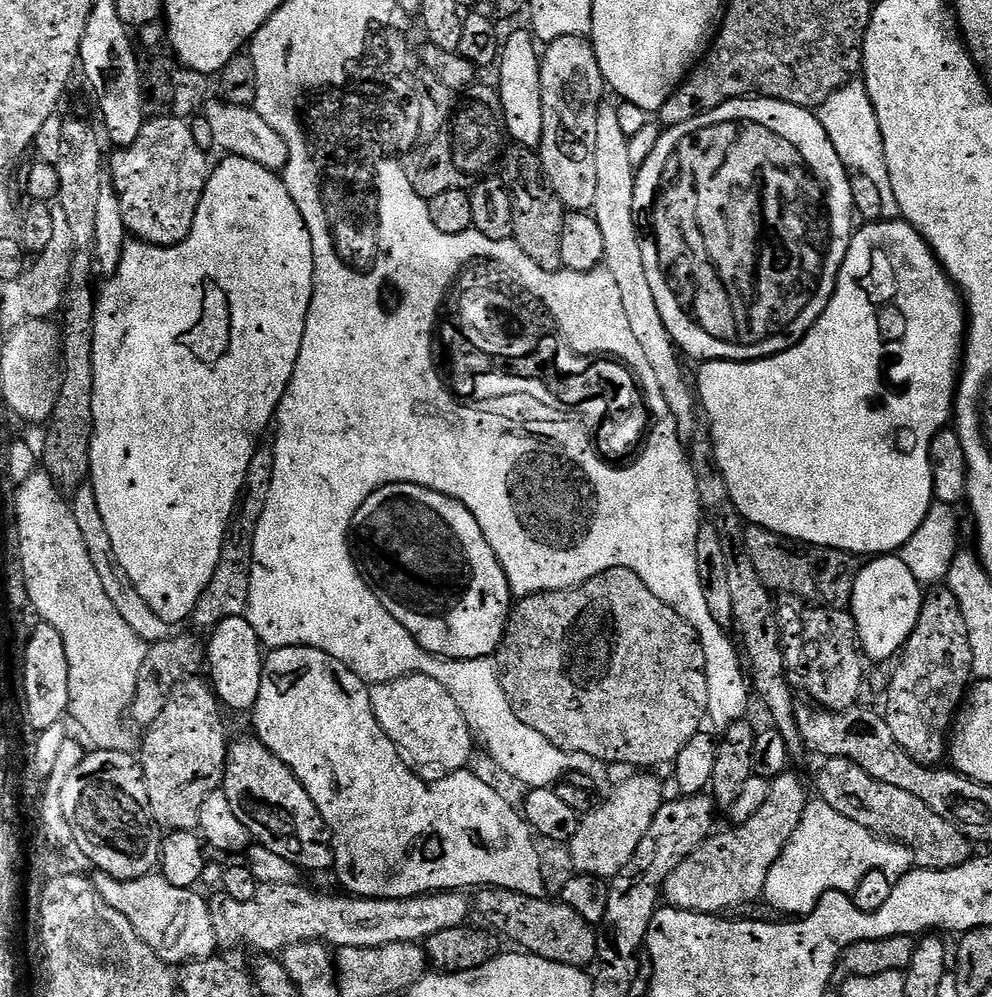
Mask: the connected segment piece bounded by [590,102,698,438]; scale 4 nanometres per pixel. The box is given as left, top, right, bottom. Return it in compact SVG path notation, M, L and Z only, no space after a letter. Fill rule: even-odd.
M601 103L598 110L598 142L594 148L598 190L594 193L594 206L590 209L602 229L602 239L606 245L603 267L612 272L614 282L618 282L622 310L630 322L630 330L634 338L638 338L638 346L642 346L642 354L646 354L646 362L650 362L654 375L658 378L658 387L662 389L662 394L670 405L670 414L674 414L674 422L681 437L691 438L698 431L698 400L694 395L693 385L691 388L684 377L684 368L680 365L681 353L666 330L666 322L662 322L662 314L658 314L658 302L654 302L654 293L650 291L650 282L646 278L646 265L642 262L640 229L636 227L634 214L634 186L638 170L630 166L629 136L622 134L616 104L608 103Z

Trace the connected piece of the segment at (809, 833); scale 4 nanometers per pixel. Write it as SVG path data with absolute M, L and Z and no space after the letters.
M823 802L809 803L804 811L804 823L794 830L792 840L784 848L776 866L770 870L764 887L763 899L768 900L772 908L785 912L788 918L803 918L815 910L816 905L827 892L855 892L856 887L868 872L885 872L891 880L898 881L913 867L912 851L904 844L897 844L887 838L881 838L868 828L858 826L850 818L838 814L829 804Z

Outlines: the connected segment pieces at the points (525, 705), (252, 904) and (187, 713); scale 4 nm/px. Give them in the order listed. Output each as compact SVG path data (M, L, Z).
M615 568L606 570L594 578L590 578L585 584L579 584L577 588L567 588L566 590L554 590L553 592L536 592L532 596L526 596L515 601L514 607L508 614L508 624L504 628L504 637L495 657L496 667L500 673L500 685L506 694L506 702L510 702L510 710L530 726L530 730L538 730L542 738L554 742L567 752L577 752L578 754L590 754L597 762L605 765L614 762L630 762L638 770L656 770L659 764L671 765L678 758L682 746L690 742L690 738L701 735L703 724L706 724L708 714L708 687L706 686L706 654L702 650L702 642L682 618L682 614L674 614L662 598L658 598L634 574L634 570L625 568Z
M262 884L258 894L250 902L238 902L234 898L217 894L211 897L212 921L216 943L221 949L236 948L245 944L256 954L280 954L291 944L323 942L329 946L342 948L373 948L390 946L394 942L426 942L434 934L451 928L463 928L469 923L468 915L473 915L474 904L463 891L433 892L423 896L411 896L405 900L372 900L368 896L319 896L316 892L300 884Z
M200 679L183 680L177 686L174 694L170 694L170 702L162 706L162 714L158 714L156 721L147 725L145 732L148 733L144 740L142 736L142 743L138 748L138 763L144 772L153 821L168 832L196 832L202 818L202 802L206 802L210 794L221 791L224 782L230 737L224 729L224 716L220 713L222 704L217 699L212 684L207 679Z

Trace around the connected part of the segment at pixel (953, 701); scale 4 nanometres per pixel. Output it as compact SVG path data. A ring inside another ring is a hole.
M936 586L931 589L924 597L924 605L920 611L918 618L918 626L914 626L914 630L910 634L910 638L905 642L902 651L899 653L898 661L900 665L896 668L896 673L892 676L892 681L888 684L888 712L883 713L883 718L890 726L890 730L894 733L894 739L898 742L898 746L902 746L902 750L906 750L906 754L910 754L910 758L914 758L914 762L919 764L927 764L936 766L941 763L939 761L945 759L946 753L950 748L950 729L953 727L954 721L964 703L965 696L968 695L968 689L974 680L974 665L972 662L972 643L970 642L970 634L966 626L966 618L964 617L964 608L960 605L960 597L952 593L952 589L947 586Z

